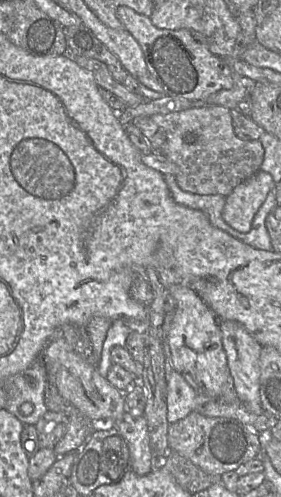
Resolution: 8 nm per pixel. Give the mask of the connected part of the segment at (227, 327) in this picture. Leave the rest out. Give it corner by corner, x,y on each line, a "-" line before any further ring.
219,320
234,389
245,408
252,413
264,412
260,400
260,353
262,346
243,325
232,320

